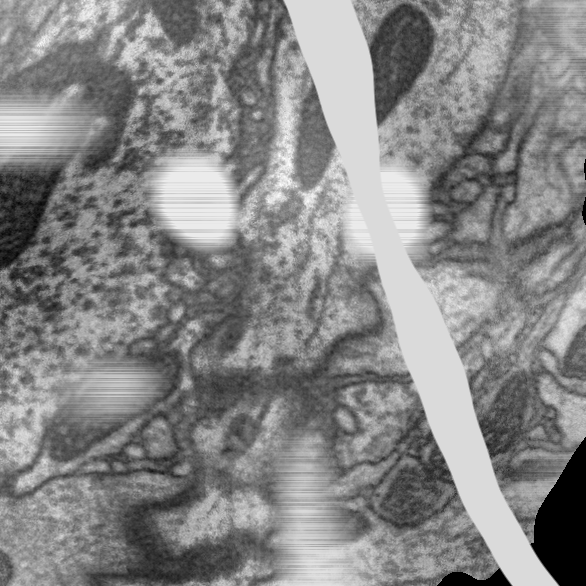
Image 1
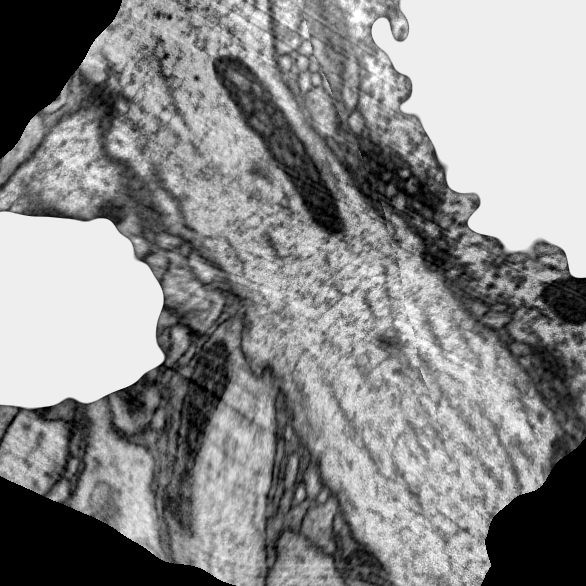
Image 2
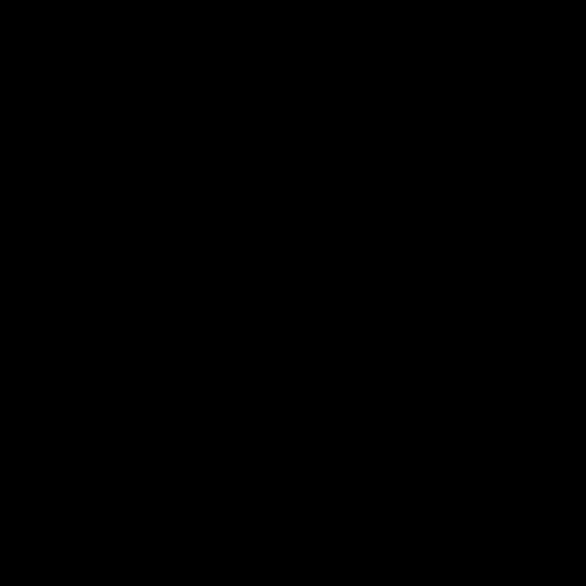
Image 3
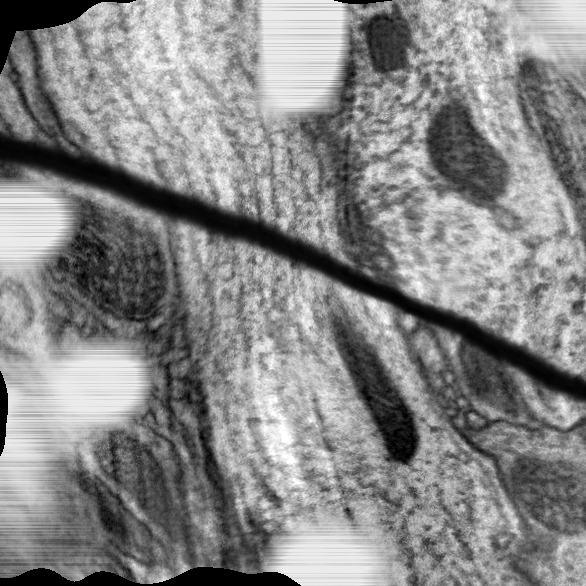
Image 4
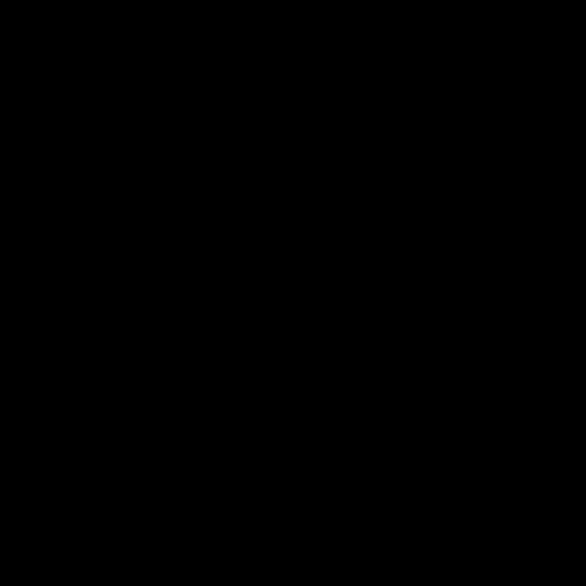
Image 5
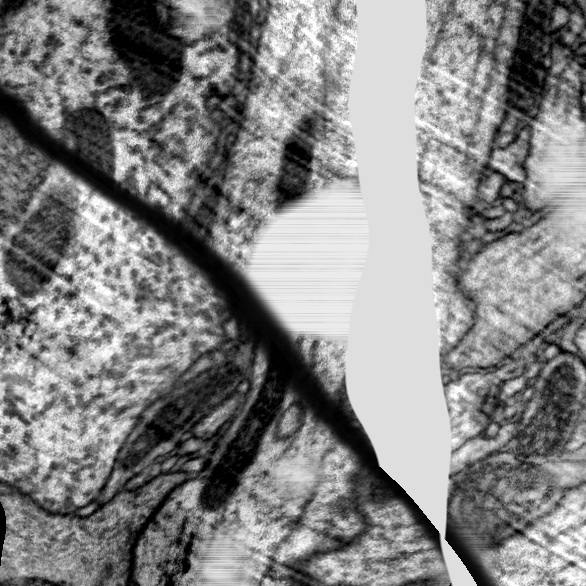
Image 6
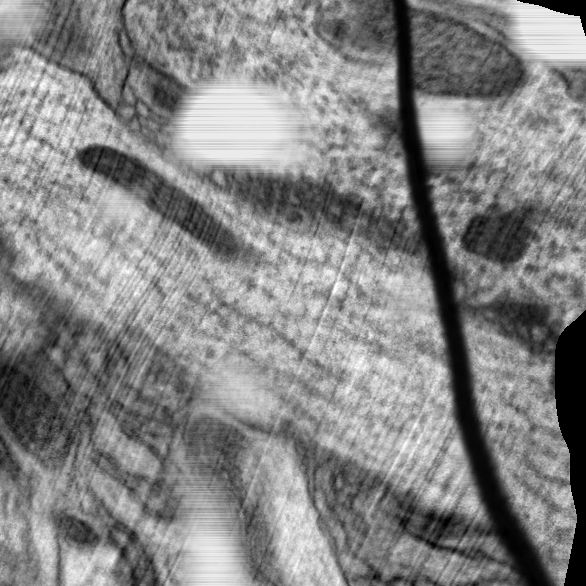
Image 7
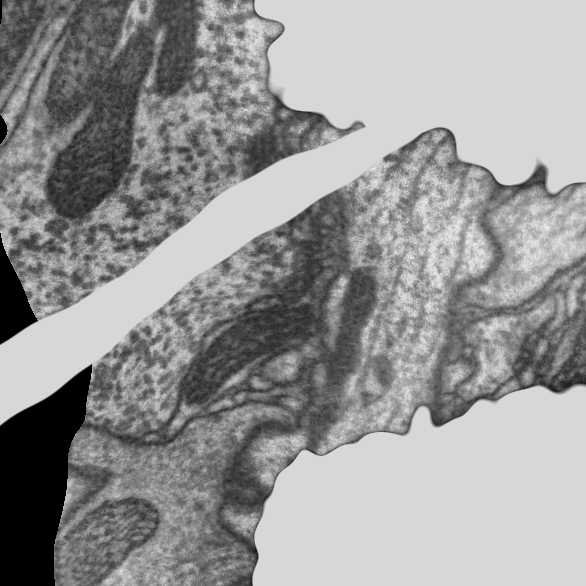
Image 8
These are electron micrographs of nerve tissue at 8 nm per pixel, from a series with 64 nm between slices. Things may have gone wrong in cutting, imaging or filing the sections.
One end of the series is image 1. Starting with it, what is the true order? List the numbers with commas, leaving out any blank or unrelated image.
1, 8, 6, 2, 7, 4

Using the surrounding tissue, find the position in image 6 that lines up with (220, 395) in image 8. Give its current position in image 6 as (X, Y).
(149, 469)

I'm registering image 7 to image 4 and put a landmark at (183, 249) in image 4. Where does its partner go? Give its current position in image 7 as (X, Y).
(248, 412)

